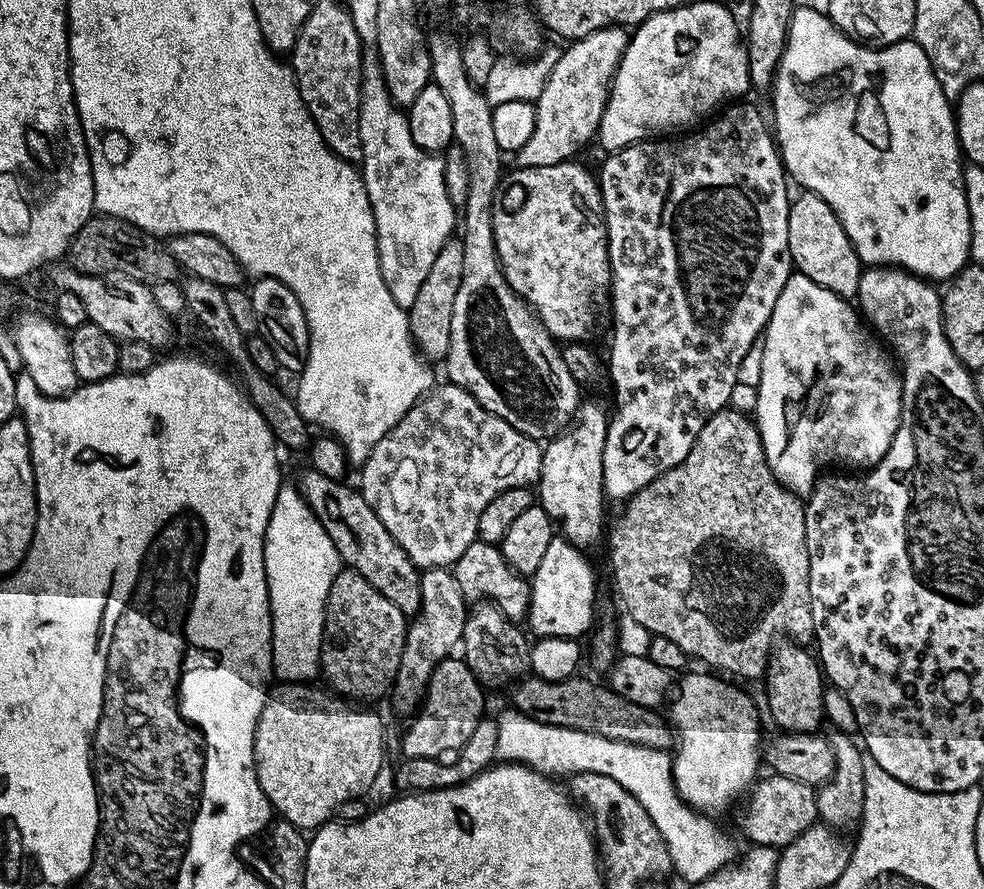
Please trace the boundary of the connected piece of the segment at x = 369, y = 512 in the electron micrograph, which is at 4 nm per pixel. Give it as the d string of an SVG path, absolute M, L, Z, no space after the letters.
M313 470L306 472L305 476L298 481L300 496L310 506L314 518L318 518L318 522L322 522L322 530L326 530L326 534L330 534L330 542L334 542L334 550L338 550L341 561L358 574L362 574L362 578L366 578L366 582L370 582L370 586L374 586L374 590L378 590L378 594L382 594L382 598L390 598L390 602L394 602L394 606L398 606L398 610L402 610L405 617L415 617L420 610L421 569L417 568L416 563L409 558L406 550L402 550L402 546L398 546L398 542L392 537L390 530L386 530L386 526L382 526L382 518L378 518L378 514L374 514L370 502L366 502L363 494L353 485L351 488L344 480L328 478Z

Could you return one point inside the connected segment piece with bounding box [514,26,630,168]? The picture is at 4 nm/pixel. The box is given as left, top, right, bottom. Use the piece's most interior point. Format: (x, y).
(568, 111)

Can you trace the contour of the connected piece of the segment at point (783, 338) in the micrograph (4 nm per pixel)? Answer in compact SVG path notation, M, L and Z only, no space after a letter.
M793 271L792 277L786 282L786 286L782 286L782 294L778 294L778 302L774 302L774 310L770 314L768 324L764 327L762 333L762 347L759 349L759 352L761 351L760 385L756 388L756 412L754 411L756 429L760 431L762 446L770 470L785 488L789 488L791 492L796 493L801 498L807 497L816 487L817 479L824 470L820 468L826 467L831 460L836 464L853 464L856 467L853 469L856 470L867 470L873 464L877 464L886 454L886 450L890 450L890 442L894 442L894 434L900 425L902 382L897 365L894 363L893 357L886 351L885 345L866 327L861 313L853 305L852 309L848 304L851 303L845 297L818 286L818 282L810 282L810 278L806 278L801 272Z

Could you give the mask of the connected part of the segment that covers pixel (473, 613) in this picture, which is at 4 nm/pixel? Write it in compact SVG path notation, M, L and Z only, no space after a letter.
M480 602L469 611L464 627L462 659L485 689L500 688L508 683L511 685L529 675L532 644L526 632L524 637L523 631L525 629L517 621L506 618L506 614L502 614L500 607L494 603Z

